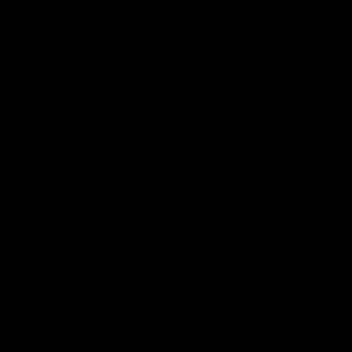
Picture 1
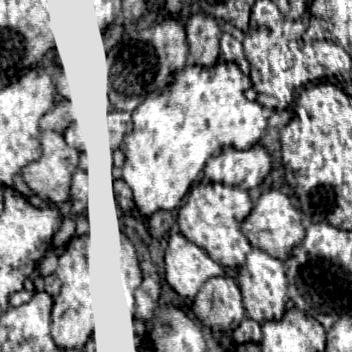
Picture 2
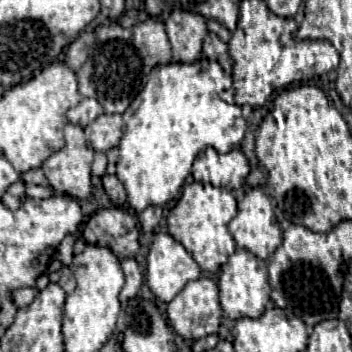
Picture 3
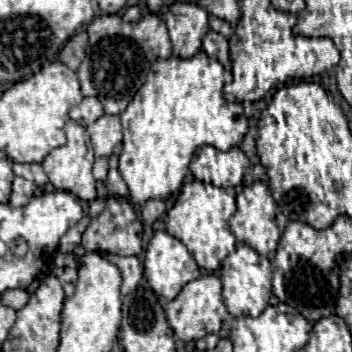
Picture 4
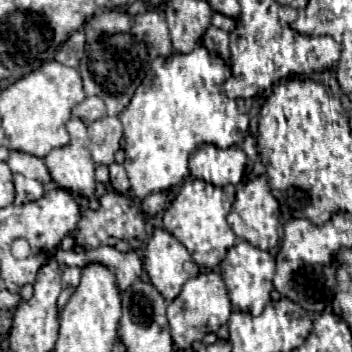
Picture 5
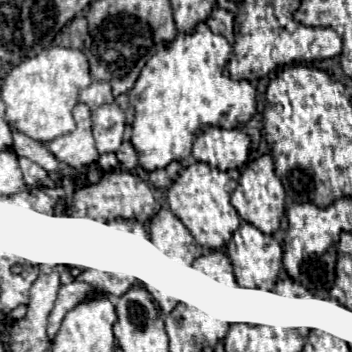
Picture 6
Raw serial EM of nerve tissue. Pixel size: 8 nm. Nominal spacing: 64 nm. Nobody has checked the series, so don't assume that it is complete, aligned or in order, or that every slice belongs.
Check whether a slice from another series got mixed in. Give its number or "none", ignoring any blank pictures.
none

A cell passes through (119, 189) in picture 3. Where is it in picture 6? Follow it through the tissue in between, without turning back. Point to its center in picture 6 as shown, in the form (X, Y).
(126, 155)

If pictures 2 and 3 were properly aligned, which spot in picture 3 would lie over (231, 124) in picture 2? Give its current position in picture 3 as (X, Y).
(211, 128)

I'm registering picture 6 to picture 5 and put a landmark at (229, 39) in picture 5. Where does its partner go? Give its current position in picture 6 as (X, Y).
(233, 26)

